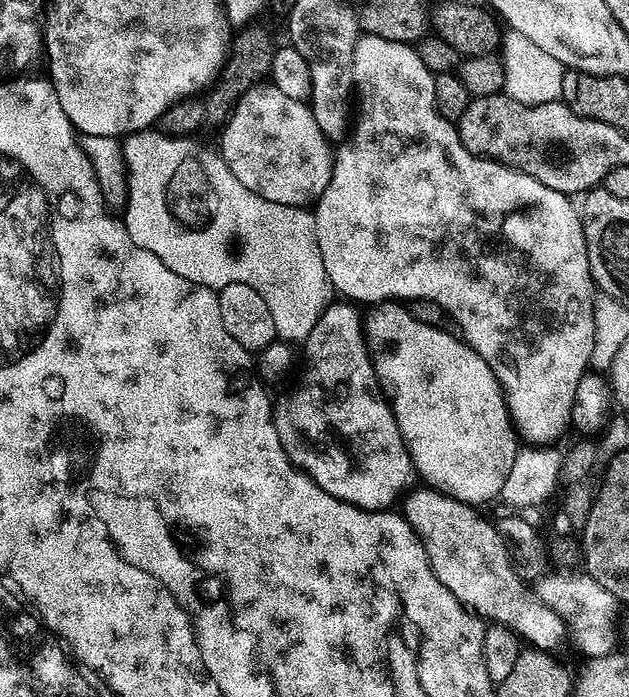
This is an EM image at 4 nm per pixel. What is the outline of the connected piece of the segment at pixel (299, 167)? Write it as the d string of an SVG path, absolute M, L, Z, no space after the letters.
M259 82L242 94L220 134L218 151L224 157L226 166L230 166L234 178L238 178L246 190L257 192L270 202L308 206L319 200L324 187L330 182L334 148L322 130L318 130L311 107L303 100L286 98L286 94L282 94L282 90L270 82Z

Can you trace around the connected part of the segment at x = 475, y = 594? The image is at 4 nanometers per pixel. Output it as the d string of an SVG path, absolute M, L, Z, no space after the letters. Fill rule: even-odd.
M431 486L419 487L405 498L402 515L418 534L438 582L477 617L485 616L493 625L512 629L521 641L529 640L533 649L555 650L566 640L564 621L520 581L517 565L497 525L479 516L473 505L463 504Z

